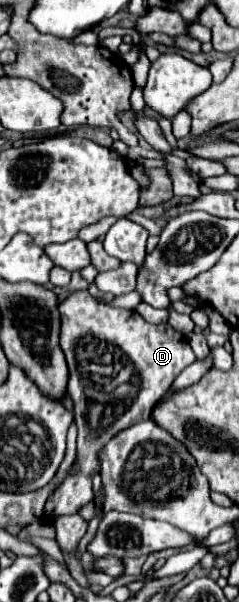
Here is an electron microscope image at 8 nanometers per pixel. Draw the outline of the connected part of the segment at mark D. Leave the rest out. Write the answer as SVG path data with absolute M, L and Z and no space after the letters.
M87 290L69 294L61 304L61 340L59 346L67 358L69 382L67 390L75 402L77 436L77 474L65 478L43 508L43 518L53 522L59 516L77 514L85 504L93 502L91 474L99 472L95 454L107 438L119 430L147 420L151 408L171 388L173 380L183 372L195 354L183 334L169 324L149 324L135 310L111 308L99 304Z

